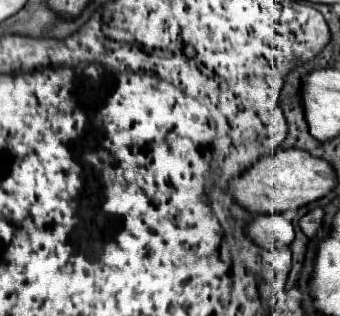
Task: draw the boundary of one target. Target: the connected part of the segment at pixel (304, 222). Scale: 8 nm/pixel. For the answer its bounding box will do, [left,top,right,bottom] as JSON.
[299,208,323,238]

